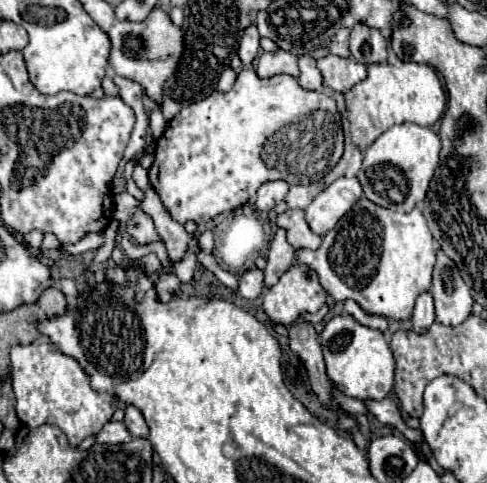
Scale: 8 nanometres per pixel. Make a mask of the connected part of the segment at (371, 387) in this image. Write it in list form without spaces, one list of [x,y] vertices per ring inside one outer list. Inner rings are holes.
[[[337,315],[325,325],[321,333],[321,345],[327,375],[343,395],[355,397],[359,401],[381,401],[389,395],[393,389],[395,361],[381,331],[359,325],[351,315]]]

